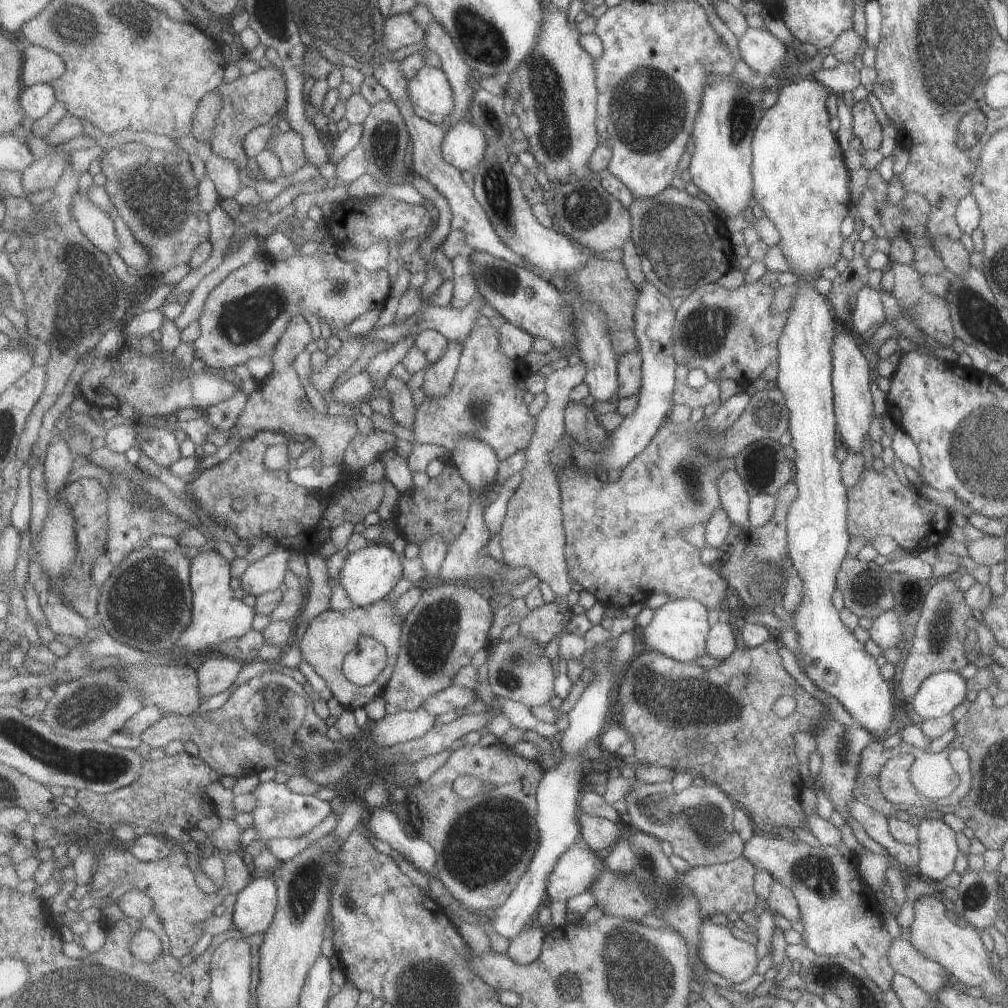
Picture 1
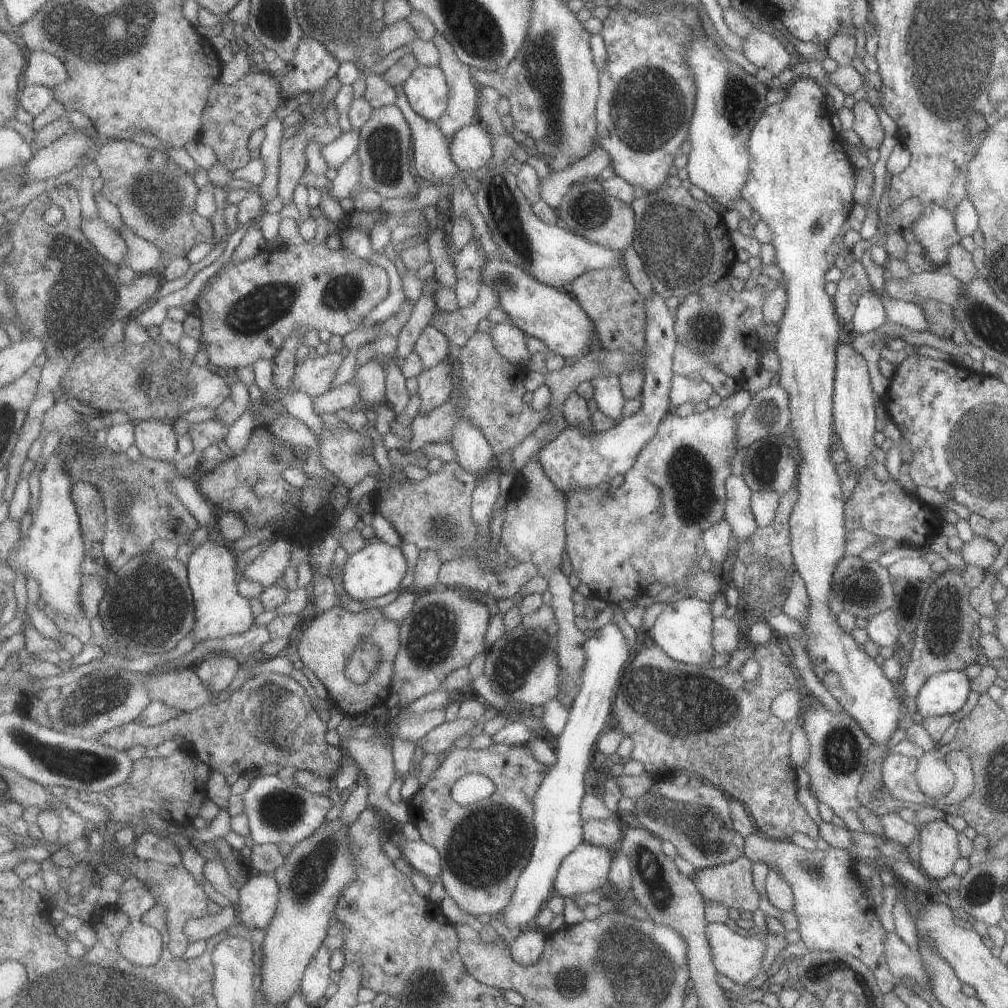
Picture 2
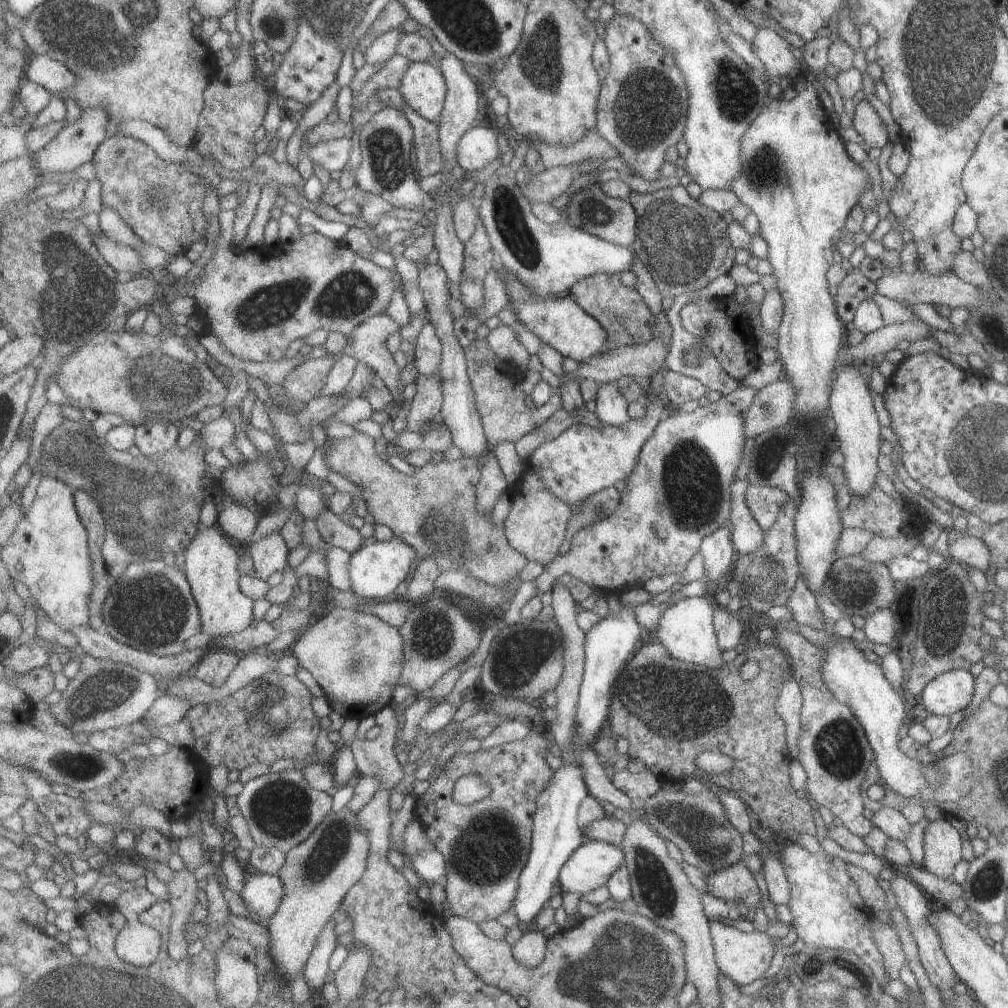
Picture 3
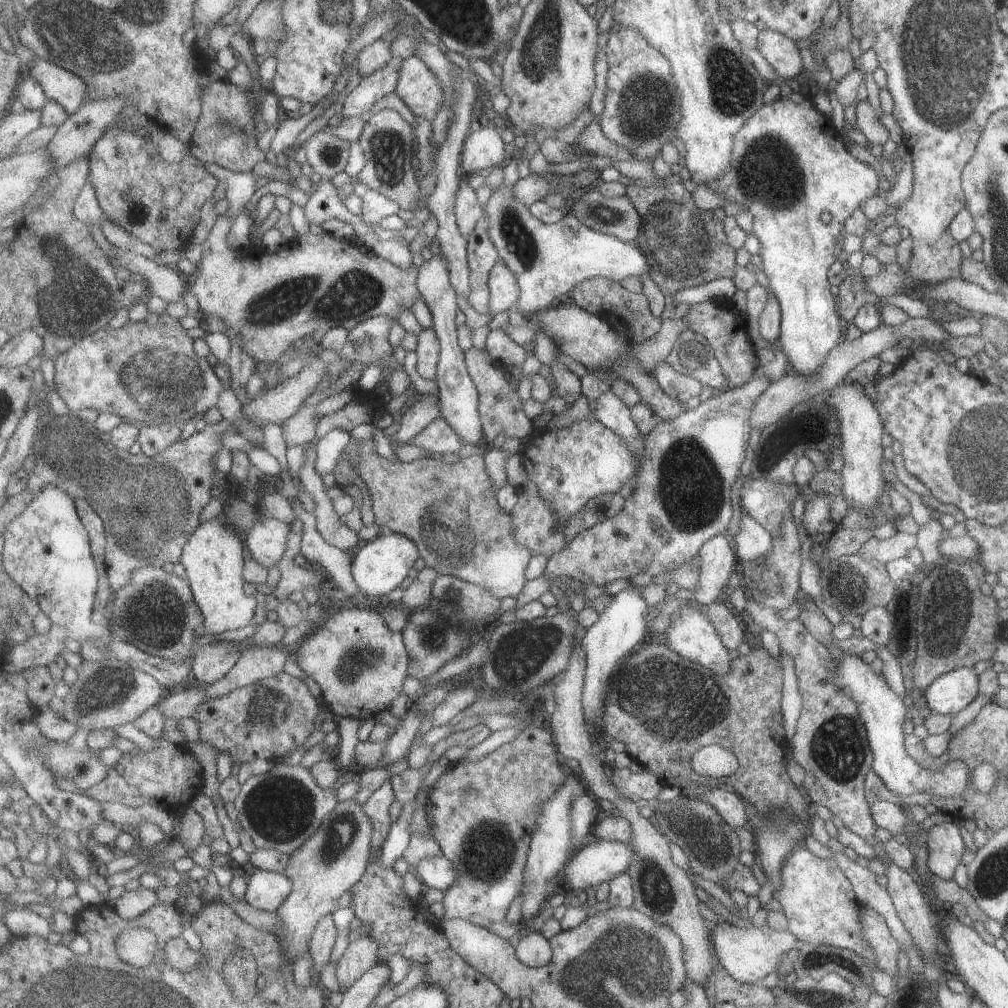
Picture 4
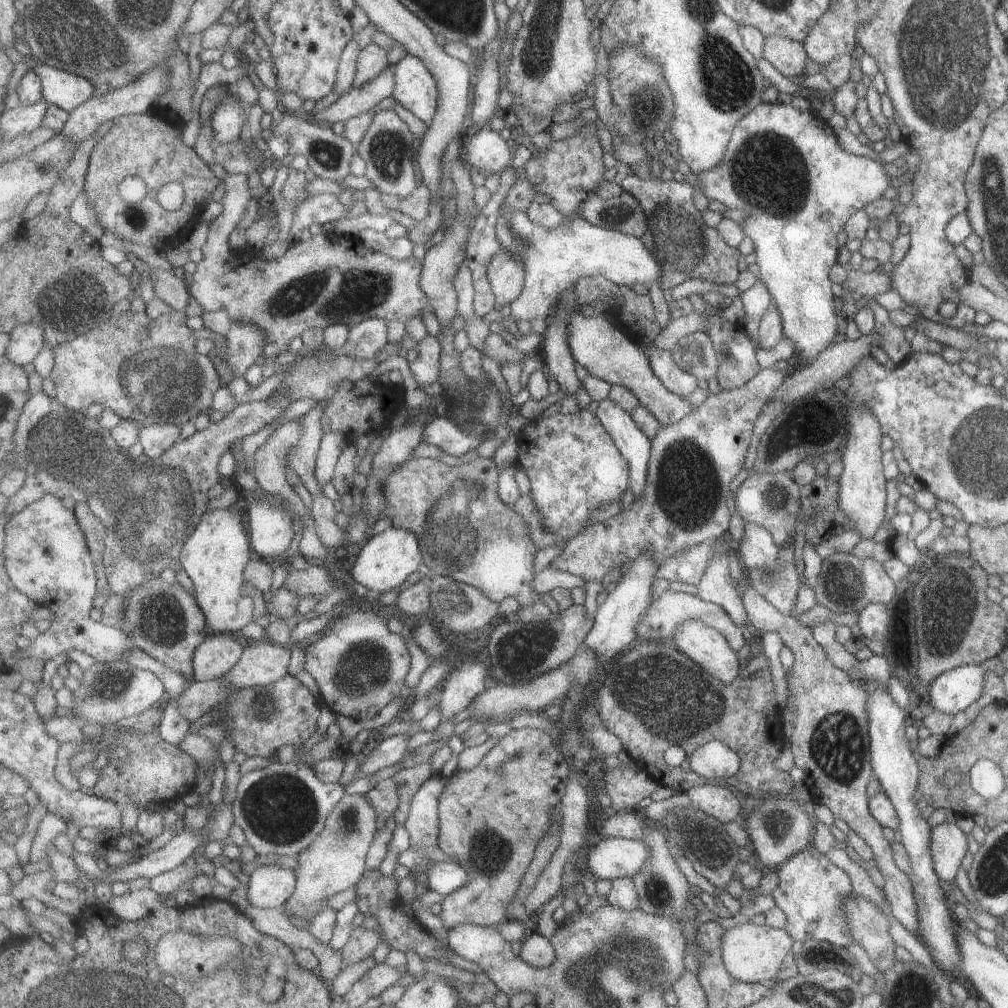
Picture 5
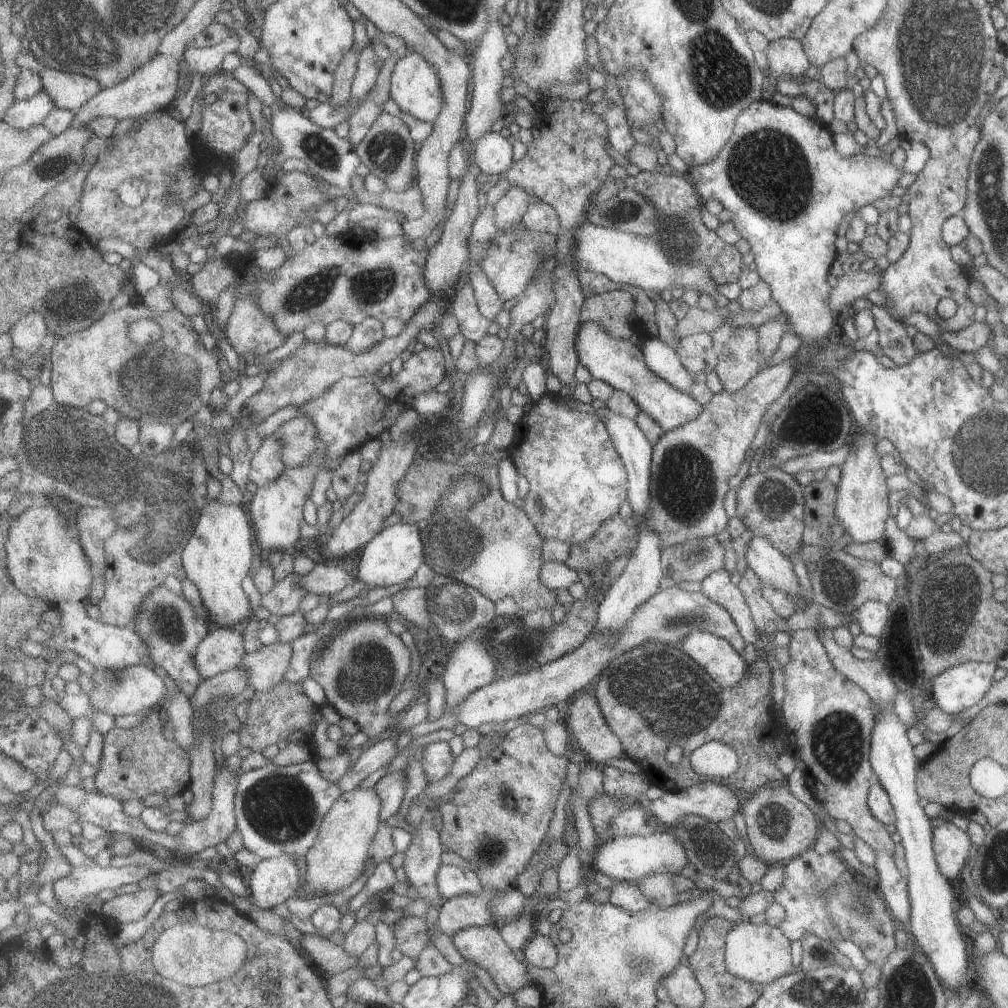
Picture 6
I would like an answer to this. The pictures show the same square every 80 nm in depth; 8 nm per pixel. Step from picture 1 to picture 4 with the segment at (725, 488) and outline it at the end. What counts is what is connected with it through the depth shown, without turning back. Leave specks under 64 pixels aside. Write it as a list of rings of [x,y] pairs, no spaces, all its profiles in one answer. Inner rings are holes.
[[[741,508],[739,530],[734,537],[735,552],[741,563],[748,563],[771,552],[773,535]]]

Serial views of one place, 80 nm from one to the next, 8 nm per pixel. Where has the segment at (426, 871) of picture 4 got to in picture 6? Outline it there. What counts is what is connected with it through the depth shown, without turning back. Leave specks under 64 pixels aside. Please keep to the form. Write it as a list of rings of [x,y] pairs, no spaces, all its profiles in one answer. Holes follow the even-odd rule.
[[[442,864],[437,871],[436,883],[445,900],[464,894],[477,894],[484,889],[475,871],[455,865]]]

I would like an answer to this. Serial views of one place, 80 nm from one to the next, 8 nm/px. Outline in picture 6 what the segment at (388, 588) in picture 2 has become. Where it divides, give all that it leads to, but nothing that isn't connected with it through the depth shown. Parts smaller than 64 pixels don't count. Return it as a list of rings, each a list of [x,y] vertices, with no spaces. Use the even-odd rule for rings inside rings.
[[[399,522],[385,527],[362,548],[357,578],[374,587],[403,584],[413,578],[425,562],[424,542],[419,526],[415,522]]]

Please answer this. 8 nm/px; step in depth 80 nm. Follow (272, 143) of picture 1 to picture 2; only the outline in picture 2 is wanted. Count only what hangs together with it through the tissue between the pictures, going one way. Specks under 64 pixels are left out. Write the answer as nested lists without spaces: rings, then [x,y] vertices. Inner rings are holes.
[[[307,123],[301,129],[297,129],[294,135],[282,140],[280,146],[280,181],[278,194],[284,205],[293,202],[293,192],[299,184],[299,178],[308,171],[305,166],[305,151],[312,142],[320,142],[328,145],[337,140],[344,132],[338,125],[328,123],[325,126],[314,126]]]

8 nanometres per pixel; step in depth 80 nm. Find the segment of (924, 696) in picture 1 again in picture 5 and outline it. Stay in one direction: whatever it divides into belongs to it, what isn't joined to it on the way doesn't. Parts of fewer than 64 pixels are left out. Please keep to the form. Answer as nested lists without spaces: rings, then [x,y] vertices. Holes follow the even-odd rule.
[[[959,665],[941,673],[926,688],[929,704],[940,713],[957,714],[981,694],[985,671],[979,665]]]

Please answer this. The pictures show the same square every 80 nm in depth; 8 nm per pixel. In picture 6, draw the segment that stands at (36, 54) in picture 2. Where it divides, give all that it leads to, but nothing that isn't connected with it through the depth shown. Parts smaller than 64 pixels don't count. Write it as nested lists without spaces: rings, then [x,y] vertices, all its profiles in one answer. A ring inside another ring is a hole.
[[[45,67],[40,75],[44,91],[53,99],[55,106],[70,111],[80,109],[103,90],[96,78],[79,73],[68,73]]]

